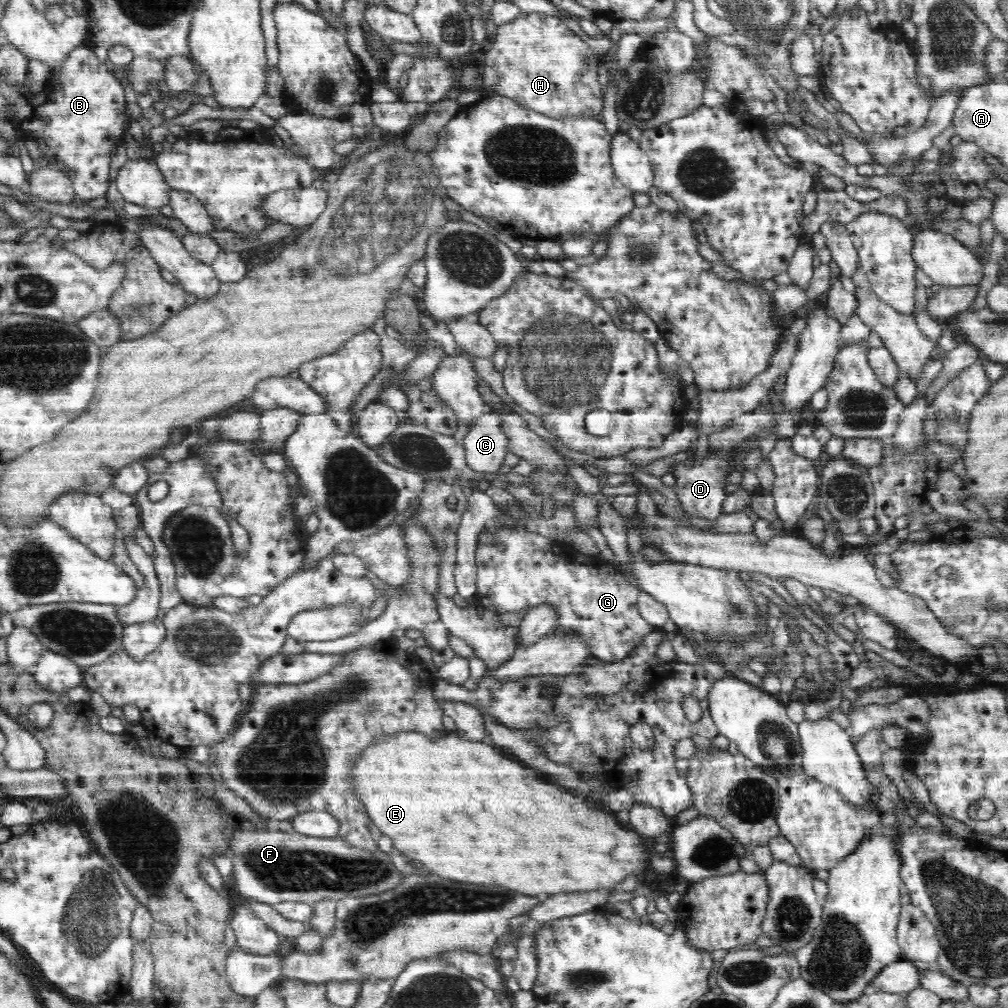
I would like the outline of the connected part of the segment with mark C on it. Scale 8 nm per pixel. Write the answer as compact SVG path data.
M486 411L474 420L464 436L463 447L467 465L490 478L503 464L507 453L507 438L501 429L497 412Z

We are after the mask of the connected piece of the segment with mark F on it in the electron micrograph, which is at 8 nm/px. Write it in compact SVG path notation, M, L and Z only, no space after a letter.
M274 828L260 831L236 830L228 840L228 847L234 851L233 874L239 894L244 899L277 905L282 902L305 902L314 904L322 899L338 901L344 897L365 897L392 890L404 878L396 869L390 853L376 850L360 850L352 848L338 836L334 838L318 838L306 836L298 832L286 833Z

